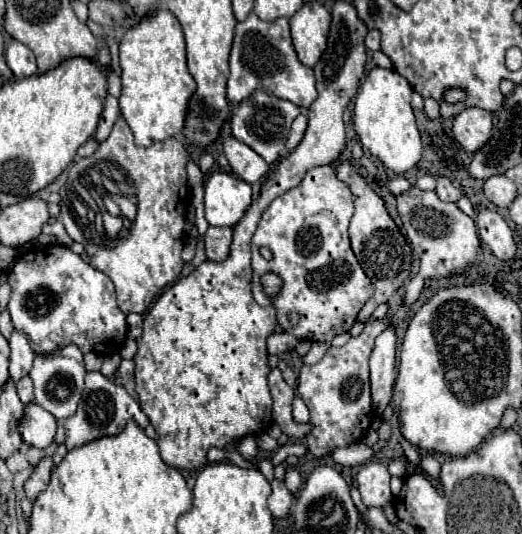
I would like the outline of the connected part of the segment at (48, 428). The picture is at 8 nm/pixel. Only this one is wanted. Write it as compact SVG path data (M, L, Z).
M35 402L25 404L23 418L19 420L19 434L27 446L47 448L55 438L57 420Z

